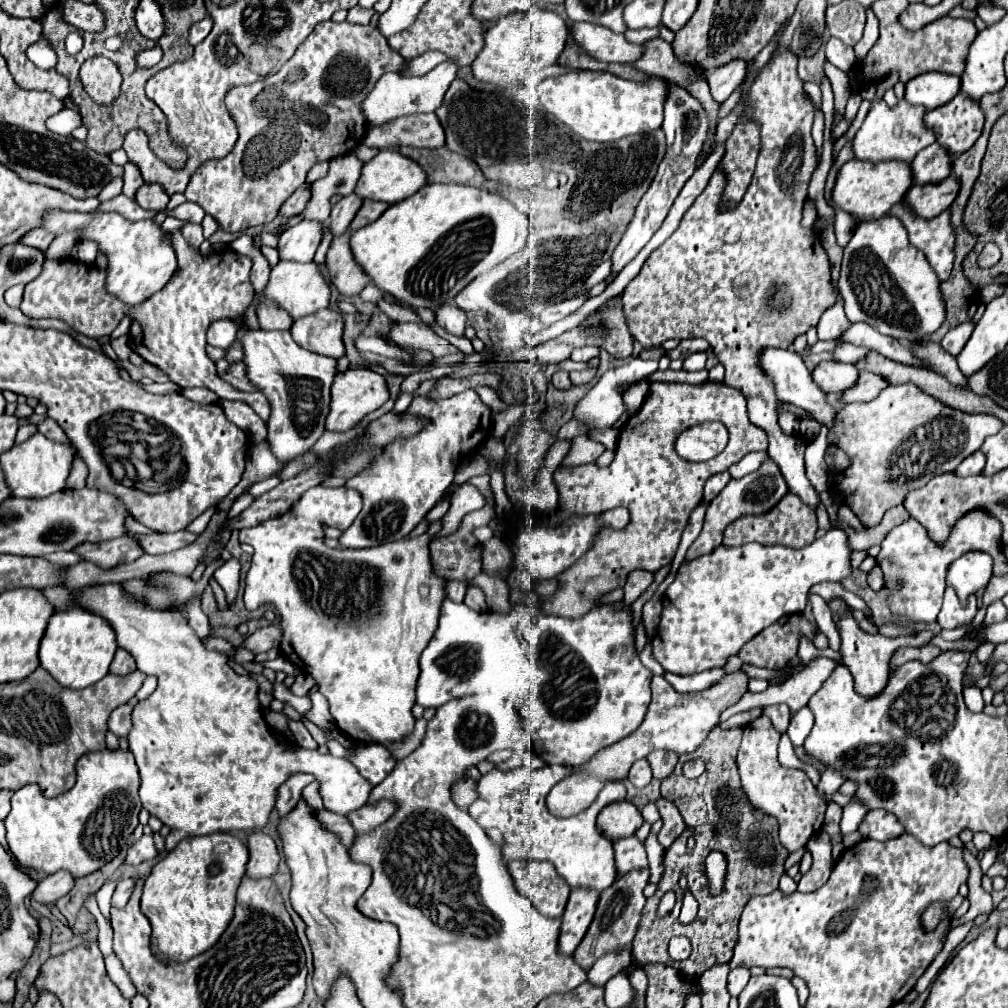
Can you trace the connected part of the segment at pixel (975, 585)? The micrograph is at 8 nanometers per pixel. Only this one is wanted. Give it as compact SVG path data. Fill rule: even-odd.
M968 552L948 570L948 584L954 586L960 600L976 594L992 578L992 558L986 552Z

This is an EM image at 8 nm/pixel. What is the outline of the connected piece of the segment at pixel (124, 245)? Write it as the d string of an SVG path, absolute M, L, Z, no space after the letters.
M48 212L44 218L44 228L60 236L62 232L74 230L74 228L86 228L82 238L94 240L100 246L100 252L108 254L108 280L106 288L114 296L120 296L126 304L140 304L148 296L156 294L166 286L166 282L172 278L176 270L176 254L172 248L164 242L166 232L160 230L152 220L146 222L130 222L122 218L118 212L106 212L106 214L68 214L68 212Z

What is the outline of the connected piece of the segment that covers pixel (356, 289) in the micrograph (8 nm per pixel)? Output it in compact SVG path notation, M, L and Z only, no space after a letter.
M350 232L332 238L332 244L326 256L326 268L330 272L332 284L344 296L360 294L360 290L370 282L368 274L362 270L362 266L352 256Z

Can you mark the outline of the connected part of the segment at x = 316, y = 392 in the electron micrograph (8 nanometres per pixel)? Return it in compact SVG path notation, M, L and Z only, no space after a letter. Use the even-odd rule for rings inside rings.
M238 320L238 324L238 340L244 346L244 364L248 378L272 404L272 414L268 420L268 442L274 456L286 464L304 454L324 432L330 386L338 372L336 360L298 346L292 340L290 332L246 330L244 320Z

